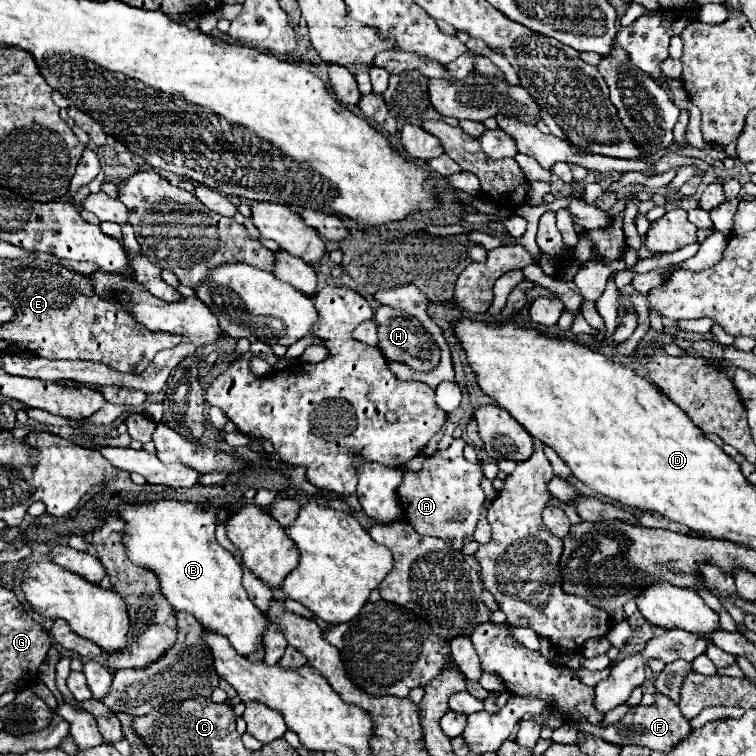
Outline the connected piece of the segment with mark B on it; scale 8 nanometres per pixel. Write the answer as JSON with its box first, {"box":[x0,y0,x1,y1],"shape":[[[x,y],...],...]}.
{"box":[118,498,268,656],"shape":[[[164,498],[142,504],[120,504],[118,512],[126,522],[122,538],[126,556],[132,564],[148,568],[158,576],[164,598],[172,608],[190,612],[206,630],[226,636],[234,650],[244,656],[252,654],[256,646],[262,644],[268,620],[248,600],[242,586],[240,562],[214,538],[218,524],[216,508]]]}

